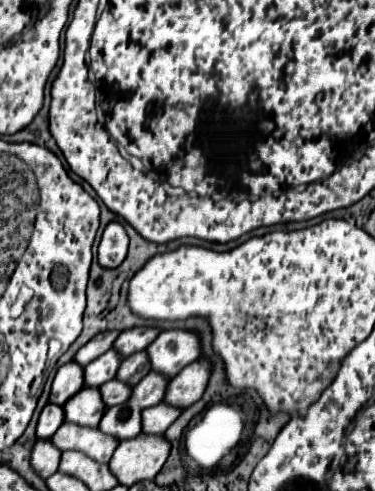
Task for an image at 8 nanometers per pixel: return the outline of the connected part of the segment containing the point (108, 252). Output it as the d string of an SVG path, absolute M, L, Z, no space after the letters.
M109 221L99 243L99 263L107 269L119 267L127 255L127 245L129 237L125 227L119 221Z

